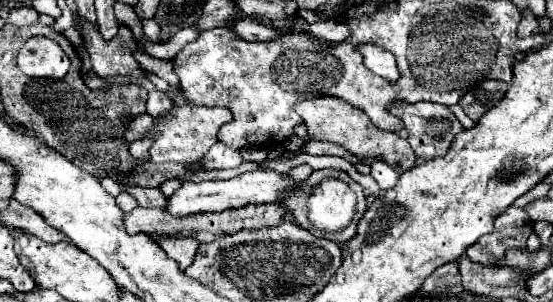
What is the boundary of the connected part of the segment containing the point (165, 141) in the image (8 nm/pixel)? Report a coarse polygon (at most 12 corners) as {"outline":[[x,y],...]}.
{"outline":[[184,105],[146,137],[152,163],[194,161],[232,121],[226,107]]}

